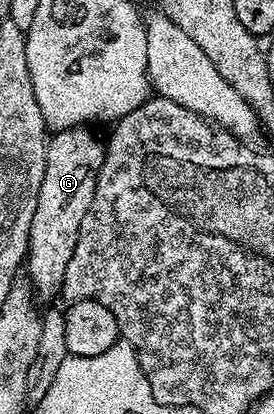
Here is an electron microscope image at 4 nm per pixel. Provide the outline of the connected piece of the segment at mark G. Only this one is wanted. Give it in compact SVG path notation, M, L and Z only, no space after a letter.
M88 125L72 126L56 131L46 141L47 160L43 168L43 185L39 187L39 204L35 204L35 216L31 220L29 253L27 255L27 281L34 295L45 302L60 295L63 275L71 264L71 252L79 240L79 228L91 200L95 196L95 184L105 159L105 142L92 134Z

